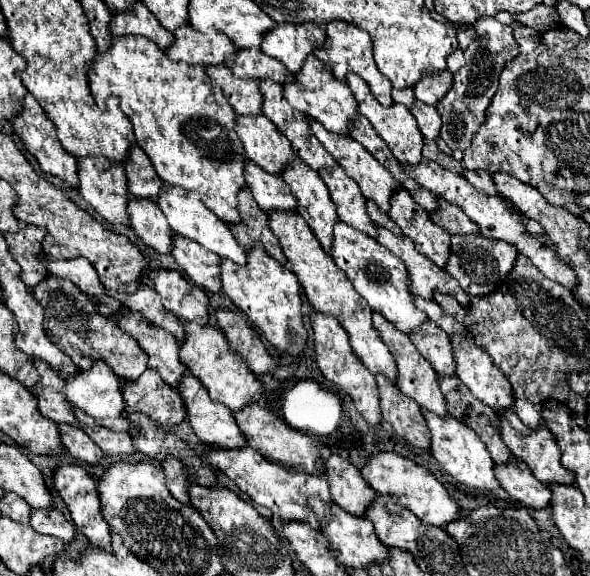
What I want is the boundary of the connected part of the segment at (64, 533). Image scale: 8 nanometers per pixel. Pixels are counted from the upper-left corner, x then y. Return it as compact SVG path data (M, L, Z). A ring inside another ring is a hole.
M57 508L31 510L31 526L39 534L57 536L63 542L73 542L75 540L75 526L71 522L67 522Z

